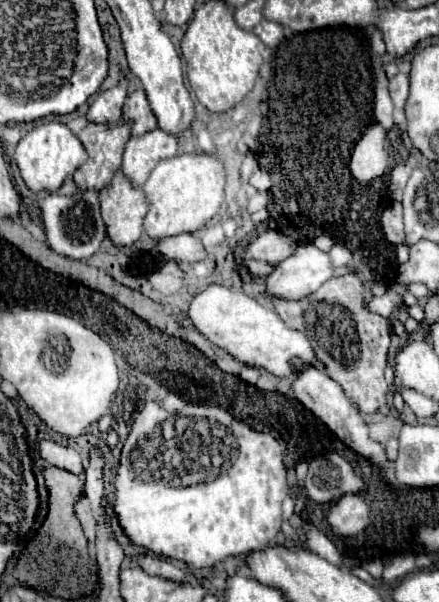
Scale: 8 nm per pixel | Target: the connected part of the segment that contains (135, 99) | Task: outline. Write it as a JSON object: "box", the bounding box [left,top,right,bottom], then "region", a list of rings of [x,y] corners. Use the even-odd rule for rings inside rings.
{"box":[122,87,158,135],"region":[[[138,87],[136,91],[132,91],[126,97],[122,115],[124,115],[124,119],[134,121],[132,135],[142,135],[142,133],[148,133],[150,129],[158,127],[158,119],[152,113],[152,107],[148,105],[148,99],[146,99],[146,93],[144,93],[142,87]]]}

